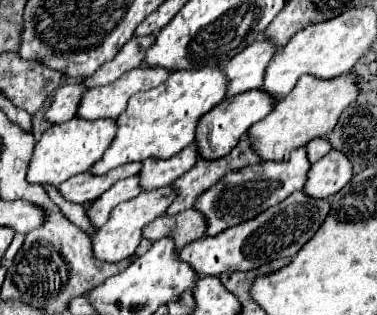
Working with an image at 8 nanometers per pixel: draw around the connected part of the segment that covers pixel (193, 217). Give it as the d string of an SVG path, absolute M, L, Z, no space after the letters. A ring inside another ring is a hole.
M194 208L184 210L176 216L164 214L154 222L146 224L142 236L150 242L156 242L160 238L172 238L176 244L176 250L180 250L192 240L198 240L204 236L204 218Z

